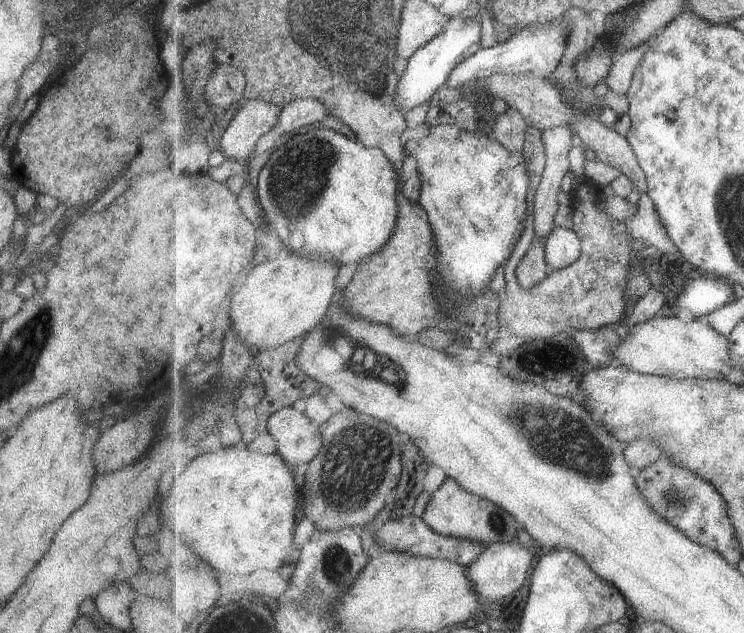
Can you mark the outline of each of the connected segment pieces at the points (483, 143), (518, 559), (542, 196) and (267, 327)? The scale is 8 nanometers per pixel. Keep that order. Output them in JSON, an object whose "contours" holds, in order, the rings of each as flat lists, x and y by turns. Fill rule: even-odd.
{"contours":[[[442,124,434,126,430,129,430,133,419,142,409,141,406,145,408,156,413,156,418,162,418,168,422,174,422,191,419,197,419,204,428,212,428,217,433,228,435,228,435,236,438,242,438,259,440,260,440,268,438,270,439,283,447,289,450,296,455,295,458,300,460,296,463,298,473,298,487,288,487,284,493,280,493,272,495,268,507,260,513,252,513,248,517,246,519,238,525,232,525,220,529,214,529,204,527,204,527,192,529,192,529,174,527,174,527,162,522,155,513,154,507,150,500,142,493,140,489,135,479,132,478,129,463,129,456,124]],[[517,539,513,543,493,543,483,549,478,558,467,567,468,579,487,607,491,608,491,606,503,602,507,596,511,596,525,584,527,576,531,576,529,570,531,570,531,564,535,564,533,556,544,551,535,542,532,543,532,546,530,548,521,546]],[[572,124,559,125,555,128,541,132,541,140,543,141,546,163,544,172,535,192,535,209,533,210,535,235,534,240,547,238,555,226,555,214,559,208,559,190,563,190,567,186,567,174,570,171,570,152,579,144,577,134,571,128]],[[291,254,285,260,277,258,275,264,257,266,245,286,233,296,230,326,236,332,236,340,259,353,307,335,331,310,339,290,335,280,340,265,324,261,322,256,301,258,301,254],[267,274,283,286,267,286]]]}

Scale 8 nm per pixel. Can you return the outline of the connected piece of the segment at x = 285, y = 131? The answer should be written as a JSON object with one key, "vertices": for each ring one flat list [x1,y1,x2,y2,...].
{"vertices":[[301,97,283,106,281,118,275,125,275,130,281,134,279,140,287,140,299,131,304,131,329,116,324,102,313,97]]}

